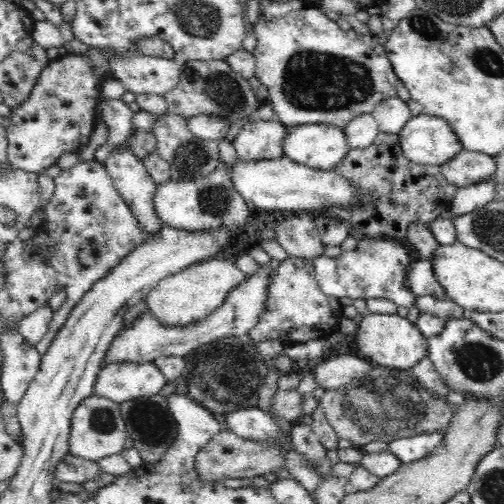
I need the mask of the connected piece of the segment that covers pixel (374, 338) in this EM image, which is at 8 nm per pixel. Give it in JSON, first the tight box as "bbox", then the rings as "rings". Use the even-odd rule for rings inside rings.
{"bbox":[358,314,430,370],"rings":[[[368,314],[358,318],[358,356],[372,362],[380,368],[396,368],[396,370],[412,370],[422,358],[430,356],[430,344],[416,324],[410,324],[408,318],[400,318],[398,314]]]}

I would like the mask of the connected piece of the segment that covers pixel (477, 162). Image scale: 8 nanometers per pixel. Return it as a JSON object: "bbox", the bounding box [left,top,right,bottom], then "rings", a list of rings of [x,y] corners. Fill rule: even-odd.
{"bbox":[440,150,498,188],"rings":[[[468,150],[454,154],[452,160],[440,166],[442,176],[448,180],[448,184],[456,188],[468,186],[472,182],[482,182],[484,178],[492,178],[496,170],[498,170],[498,164],[490,154],[478,154]]]}

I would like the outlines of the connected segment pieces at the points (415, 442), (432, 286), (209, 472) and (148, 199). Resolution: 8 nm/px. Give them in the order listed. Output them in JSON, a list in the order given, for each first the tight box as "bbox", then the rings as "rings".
[{"bbox":[390,434,446,464],"rings":[[[420,434],[410,438],[398,438],[390,442],[390,454],[394,454],[402,464],[412,464],[430,456],[436,446],[442,444],[444,436],[446,434]]]},{"bbox":[408,260,450,300],"rings":[[[420,260],[414,262],[408,270],[408,288],[414,296],[422,298],[422,296],[434,296],[440,300],[450,300],[448,292],[444,290],[444,286],[438,282],[436,274],[434,274],[434,266],[430,260]]]},{"bbox":[196,430,284,482],"rings":[[[230,430],[220,432],[214,440],[208,442],[196,456],[196,470],[202,480],[214,482],[214,480],[242,480],[242,478],[256,478],[262,474],[274,474],[278,470],[284,470],[284,460],[278,450],[278,446],[266,446],[242,440],[234,436]]]},{"bbox":[106,144,162,238],"rings":[[[120,144],[120,146],[116,146],[112,152],[110,152],[110,156],[106,158],[106,170],[108,170],[108,174],[112,176],[112,180],[114,180],[114,188],[118,190],[118,194],[126,200],[126,204],[132,208],[132,212],[136,214],[136,218],[138,218],[138,222],[144,226],[144,230],[148,232],[148,238],[150,236],[154,236],[158,230],[162,230],[162,222],[160,222],[160,218],[158,218],[158,214],[156,214],[156,210],[154,210],[154,194],[156,194],[156,188],[158,188],[158,184],[152,180],[152,176],[148,174],[148,170],[146,170],[146,164],[144,164],[144,160],[140,160],[134,152],[132,152],[132,148],[128,148],[128,144]]]}]

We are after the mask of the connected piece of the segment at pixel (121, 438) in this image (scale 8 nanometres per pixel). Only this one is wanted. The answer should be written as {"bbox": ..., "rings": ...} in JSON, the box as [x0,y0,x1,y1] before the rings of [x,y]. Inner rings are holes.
{"bbox":[70,396,128,462],"rings":[[[90,396],[86,398],[72,416],[72,432],[70,432],[70,454],[76,458],[84,458],[90,462],[98,462],[104,456],[122,454],[124,442],[128,440],[128,428],[126,420],[122,416],[122,406],[108,398]]]}

